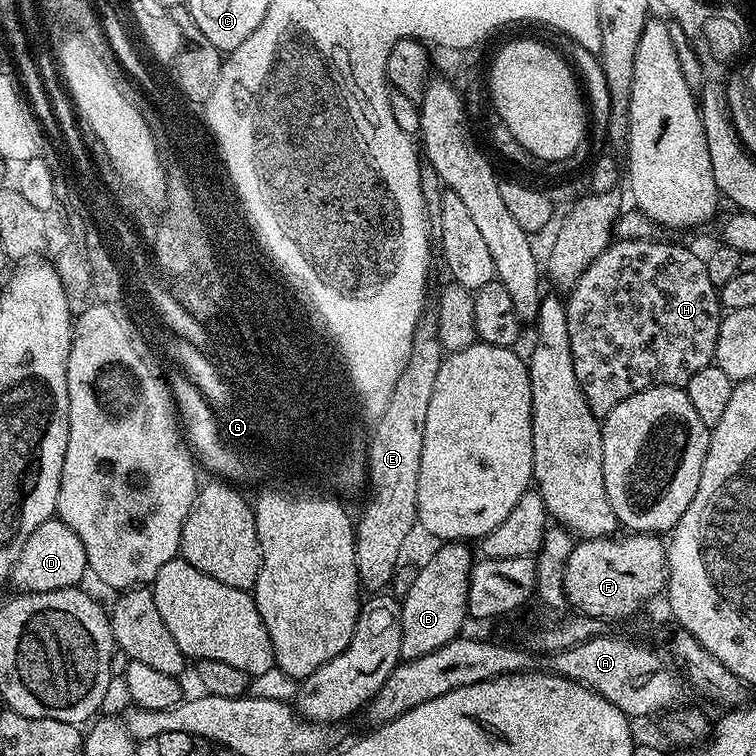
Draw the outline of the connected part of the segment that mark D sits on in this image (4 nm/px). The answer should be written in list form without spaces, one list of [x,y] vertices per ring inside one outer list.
[[[53,518],[42,522],[34,534],[26,542],[18,562],[12,567],[11,583],[16,583],[15,591],[25,592],[49,592],[59,588],[75,588],[81,583],[84,572],[89,571],[86,558],[86,546],[82,546],[82,538],[66,522]]]

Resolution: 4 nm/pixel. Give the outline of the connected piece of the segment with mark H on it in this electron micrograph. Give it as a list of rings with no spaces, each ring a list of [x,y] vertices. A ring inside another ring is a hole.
[[[659,238],[649,240],[623,240],[617,239],[608,245],[590,266],[578,278],[578,282],[567,293],[568,325],[570,326],[570,354],[574,358],[574,375],[578,378],[578,386],[582,386],[582,394],[590,406],[590,410],[597,418],[603,418],[618,406],[630,394],[638,394],[647,388],[684,388],[706,365],[713,363],[716,358],[716,343],[718,342],[718,330],[722,319],[722,305],[718,285],[710,282],[708,266],[703,255],[691,252],[680,244],[663,244]]]

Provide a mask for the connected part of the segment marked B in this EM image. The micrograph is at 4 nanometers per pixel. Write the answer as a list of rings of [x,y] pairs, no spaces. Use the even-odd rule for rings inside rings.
[[[444,542],[440,549],[421,566],[408,588],[408,593],[400,600],[400,621],[402,622],[401,661],[422,658],[446,642],[461,635],[464,620],[468,614],[468,587],[472,577],[474,555],[467,543]]]

